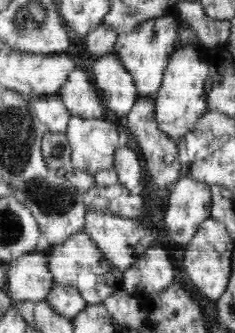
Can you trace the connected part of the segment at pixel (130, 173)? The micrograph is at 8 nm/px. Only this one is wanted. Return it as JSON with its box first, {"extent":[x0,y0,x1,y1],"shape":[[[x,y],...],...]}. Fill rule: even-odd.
{"extent":[114,145,143,192],"shape":[[[125,145],[118,149],[114,156],[115,171],[119,182],[131,192],[139,192],[143,178],[143,161],[139,152]]]}

